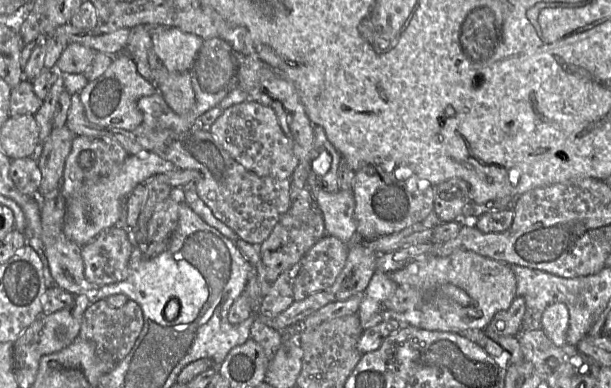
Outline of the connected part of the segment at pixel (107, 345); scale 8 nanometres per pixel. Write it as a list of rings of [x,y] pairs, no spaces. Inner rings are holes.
[[[105,299],[91,302],[83,314],[78,337],[92,342],[102,361],[120,363],[131,351],[143,328],[143,312],[139,304],[129,299],[123,306],[113,308]]]

